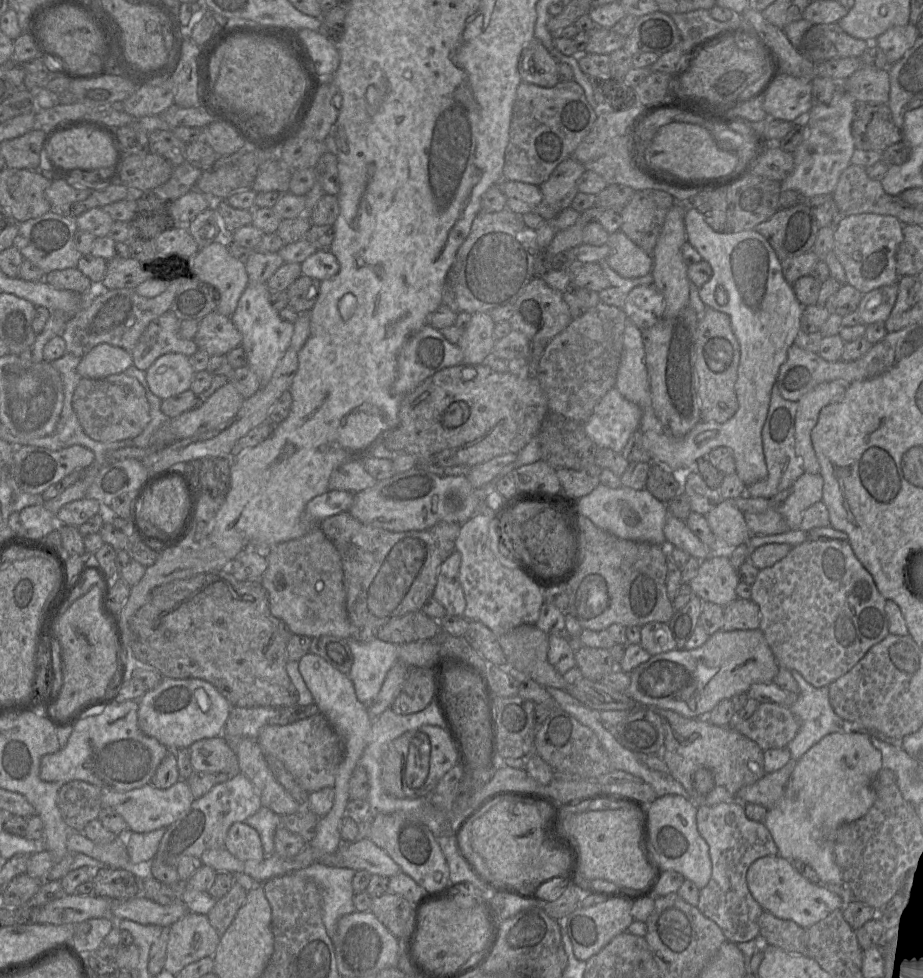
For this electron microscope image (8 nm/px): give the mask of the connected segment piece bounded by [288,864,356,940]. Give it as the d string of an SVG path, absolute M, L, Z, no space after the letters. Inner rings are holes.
M312 864L288 873L311 879L321 889L322 922L331 940L336 933L339 919L355 912L351 887L355 873L351 868L336 868L322 864Z

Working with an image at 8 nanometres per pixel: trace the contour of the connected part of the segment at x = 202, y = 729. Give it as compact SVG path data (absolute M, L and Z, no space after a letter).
M163 678L155 689L138 700L138 726L144 734L175 751L189 748L201 739L222 735L231 708L229 701L205 680Z

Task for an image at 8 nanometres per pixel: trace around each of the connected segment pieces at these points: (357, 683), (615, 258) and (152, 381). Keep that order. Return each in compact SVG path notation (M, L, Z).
M353 637L347 639L347 644L353 655L349 678L357 699L367 706L380 692L389 670L399 661L399 645L378 638L364 643Z
M620 230L609 234L608 265L623 278L638 278L652 271L653 258Z
M168 353L146 370L146 381L152 393L164 400L189 390L194 374L188 356Z

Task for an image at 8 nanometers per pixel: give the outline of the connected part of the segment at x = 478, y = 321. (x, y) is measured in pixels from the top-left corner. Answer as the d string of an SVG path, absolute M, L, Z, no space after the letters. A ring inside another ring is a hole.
M487 312L472 315L468 327L456 344L462 351L463 363L482 364L493 351L495 322Z

